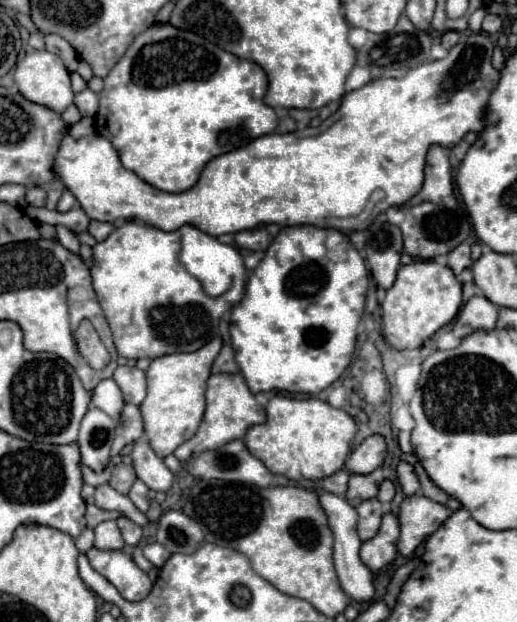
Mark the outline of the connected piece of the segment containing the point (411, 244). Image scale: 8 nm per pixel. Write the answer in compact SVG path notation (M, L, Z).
M433 144L427 152L427 166L425 166L425 184L423 190L403 206L391 206L387 212L387 220L401 228L405 238L405 252L415 260L431 260L441 254L449 254L459 244L463 244L471 234L469 214L459 206L453 194L453 180L451 180L451 164L447 148Z

